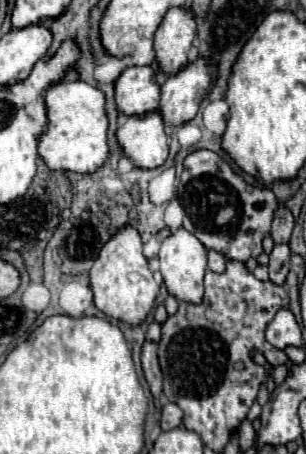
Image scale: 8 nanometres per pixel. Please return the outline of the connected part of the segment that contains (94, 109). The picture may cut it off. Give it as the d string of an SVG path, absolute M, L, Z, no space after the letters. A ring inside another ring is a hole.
M60 81L46 91L46 131L38 137L38 155L48 169L94 173L108 159L106 129L108 119L104 113L104 93L84 81Z

